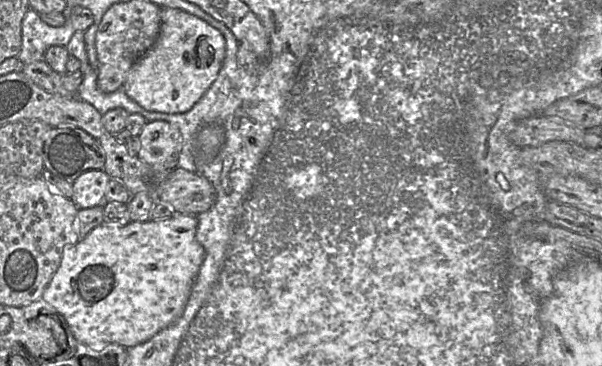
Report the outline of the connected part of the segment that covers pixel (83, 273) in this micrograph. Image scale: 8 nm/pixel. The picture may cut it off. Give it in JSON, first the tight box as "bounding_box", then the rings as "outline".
{"bounding_box":[41,213,205,349],"outline":[[[174,213],[169,218],[160,221],[130,222],[126,225],[102,224],[93,229],[85,237],[80,238],[77,243],[64,252],[61,263],[45,288],[41,298],[63,316],[72,335],[77,341],[93,349],[102,349],[111,344],[125,348],[132,348],[141,344],[174,323],[181,316],[185,308],[190,291],[205,256],[204,249],[196,238],[197,223],[197,216],[195,215]]]}

